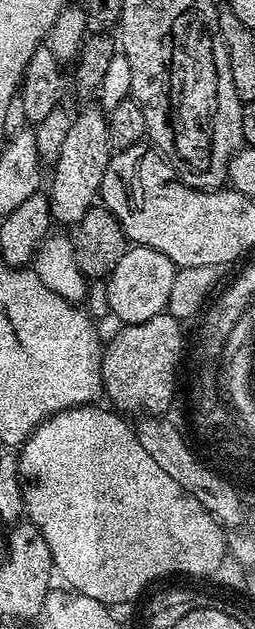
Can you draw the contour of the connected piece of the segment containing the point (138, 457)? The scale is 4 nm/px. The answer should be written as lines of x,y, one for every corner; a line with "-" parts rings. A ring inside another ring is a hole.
83,406
80,408
69,408
63,412
57,412
55,416
49,416
45,422
35,430
26,443
21,445
18,456
18,472
30,485
22,492
22,500
26,503
26,512
29,523
34,524
44,534
44,542
48,542
48,550
54,559
54,568
67,580
69,587
75,593
87,595
98,602
115,606
114,604
126,604
134,600
153,580
166,576
169,572
183,572
189,578
195,577
198,570
209,570
212,562
217,560
220,554
220,537
218,528
210,525
209,518
204,518
204,513
196,510
193,502
187,496
178,493
178,487
172,486
172,476
160,470
159,463
155,461
140,446
135,429
131,421
121,420
114,412
99,406

